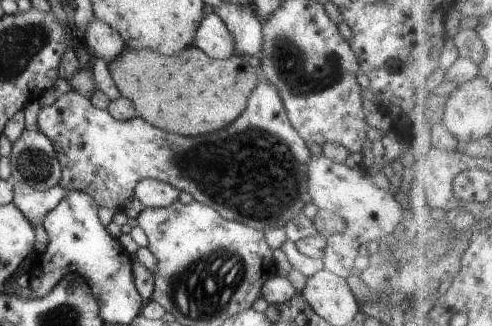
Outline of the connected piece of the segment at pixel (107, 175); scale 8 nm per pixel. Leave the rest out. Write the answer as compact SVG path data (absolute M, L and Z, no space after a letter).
M262 76L258 77L258 83L252 94L248 96L248 101L245 110L237 117L237 120L223 128L221 132L215 134L207 134L207 136L185 136L177 133L170 133L157 127L147 124L141 118L132 118L126 121L118 121L109 114L107 109L98 109L93 106L90 98L81 95L75 91L64 93L53 102L50 106L41 107L38 114L37 130L41 131L53 143L61 170L62 177L60 178L60 185L67 191L79 191L89 195L95 201L98 208L115 208L122 209L122 206L134 194L134 188L140 180L151 179L161 181L171 186L174 186L179 192L188 192L195 201L206 204L216 210L225 220L235 221L245 226L254 228L258 231L269 230L269 228L285 228L291 229L295 218L303 212L303 207L310 202L309 194L309 179L308 179L308 162L312 157L307 143L303 140L299 133L293 128L287 116L282 98L279 96L277 89L270 84L267 84Z

